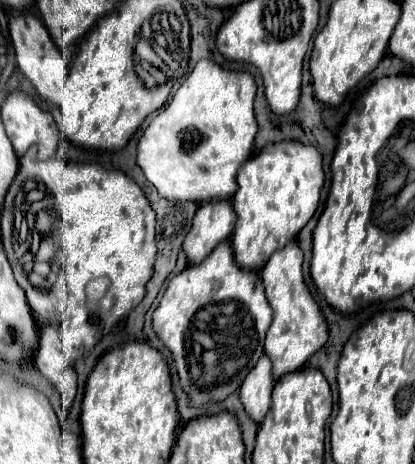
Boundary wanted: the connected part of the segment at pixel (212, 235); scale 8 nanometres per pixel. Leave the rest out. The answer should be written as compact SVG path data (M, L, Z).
M229 200L205 202L199 206L191 230L183 240L183 252L187 254L189 264L199 264L207 258L207 254L223 240L231 236L231 228L235 226L235 210Z

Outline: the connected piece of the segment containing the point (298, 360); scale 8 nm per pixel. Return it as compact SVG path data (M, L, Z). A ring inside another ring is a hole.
M293 242L293 244L287 244L287 248L281 248L279 252L275 252L275 256L271 256L271 260L267 262L267 268L263 268L261 272L265 294L273 308L273 322L267 330L265 354L273 364L275 380L303 368L309 356L321 350L323 344L327 342L327 322L319 306L311 298L309 288L303 282L301 264L303 264L303 252L297 246L297 242Z

